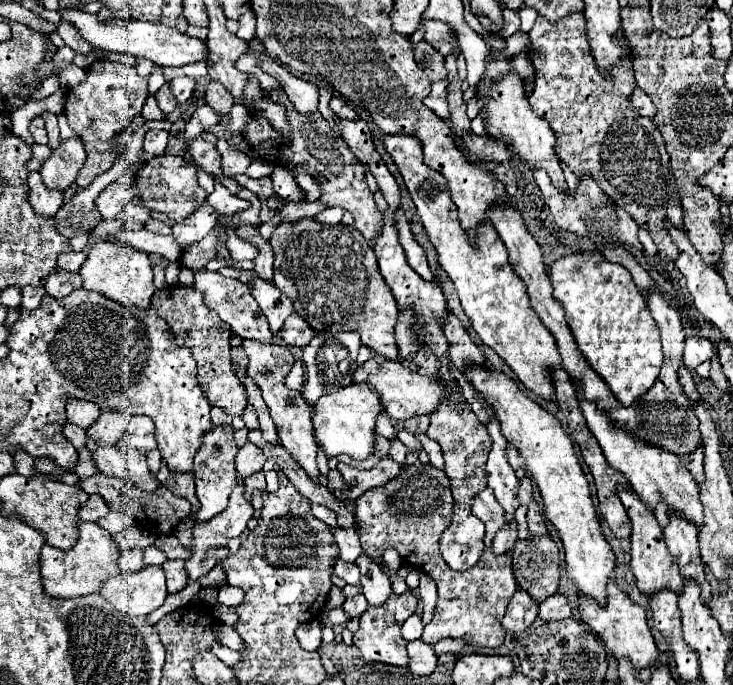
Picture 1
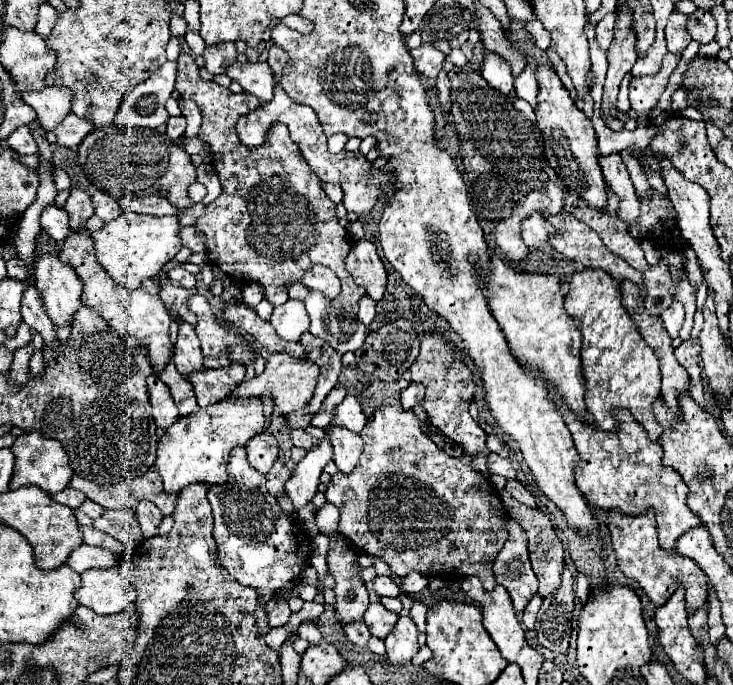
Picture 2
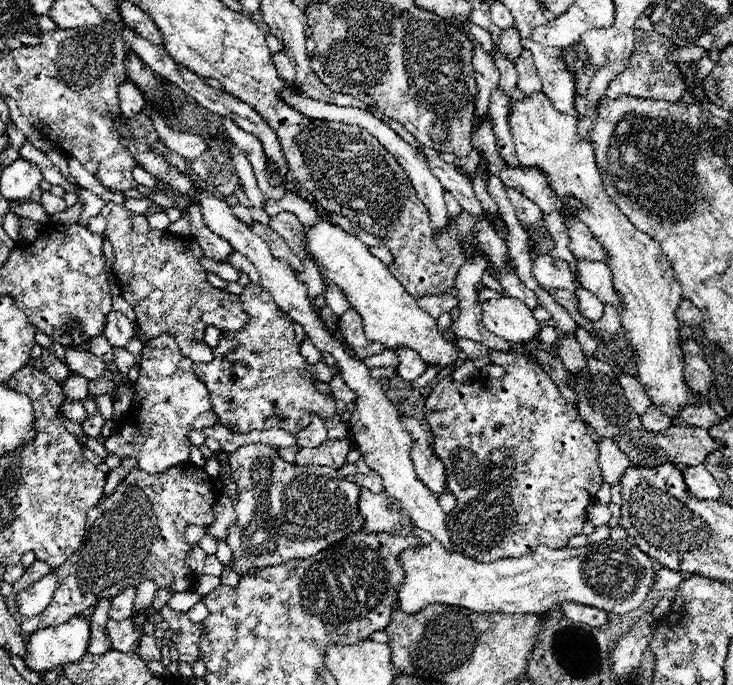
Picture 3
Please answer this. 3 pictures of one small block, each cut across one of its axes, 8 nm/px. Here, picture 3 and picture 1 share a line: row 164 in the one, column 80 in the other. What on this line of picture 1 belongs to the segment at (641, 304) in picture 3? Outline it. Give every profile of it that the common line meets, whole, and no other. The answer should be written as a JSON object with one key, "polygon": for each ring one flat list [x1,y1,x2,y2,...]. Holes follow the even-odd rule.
{"polygon":[[78,522,78,528,80,528,80,538,70,552,54,550,50,546,42,548,42,560,40,560,42,584,44,592,52,598,78,598,92,592,100,592,102,584,120,572,118,566,120,552,112,536,94,522]]}

